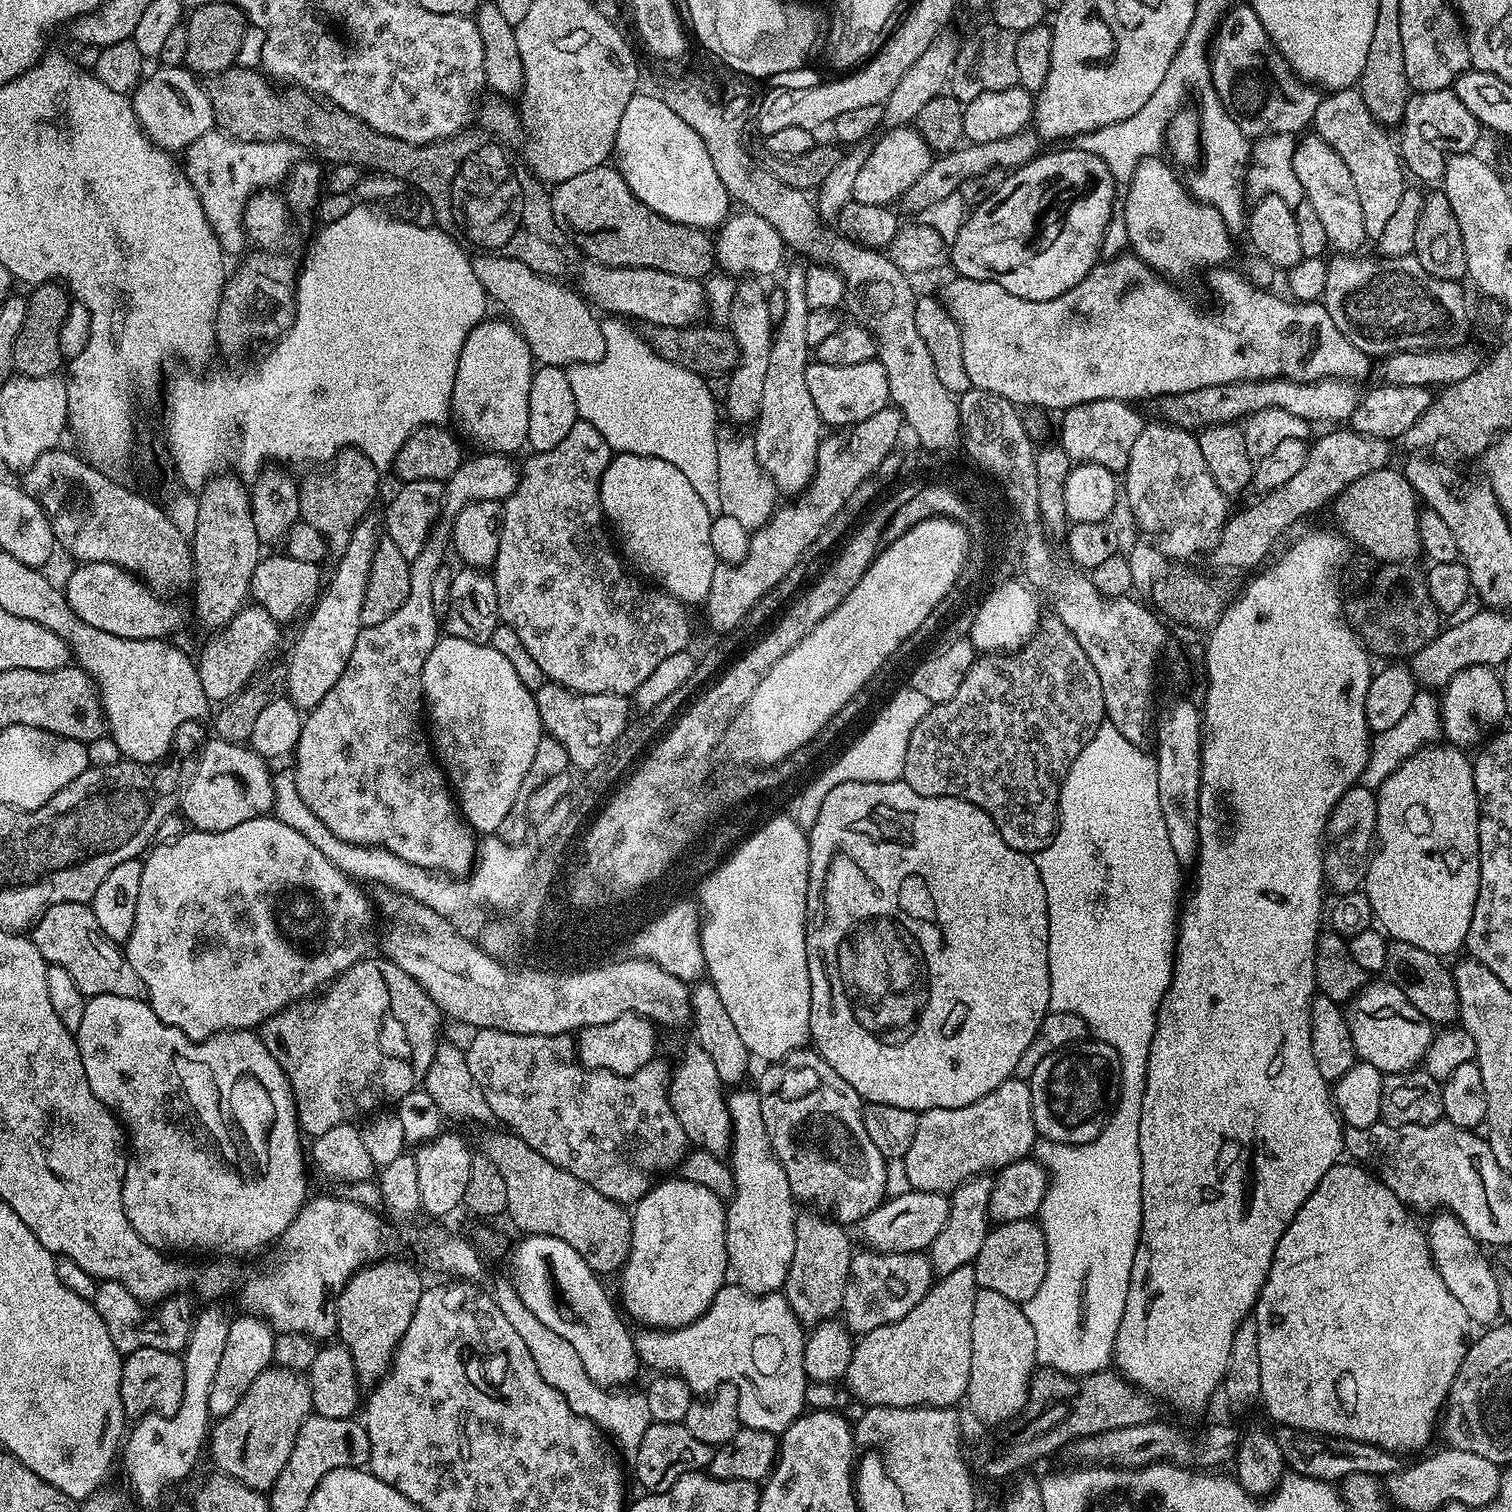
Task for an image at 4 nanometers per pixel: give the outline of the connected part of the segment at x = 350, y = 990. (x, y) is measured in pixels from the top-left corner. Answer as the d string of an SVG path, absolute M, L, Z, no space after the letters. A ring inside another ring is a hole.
M365 958L359 960L357 964L352 964L347 970L341 972L331 984L327 985L326 991L319 998L305 998L289 1004L281 1012L275 1012L269 1020L265 1020L258 1029L260 1039L268 1047L270 1054L278 1062L278 1066L282 1066L282 1070L290 1082L292 1097L296 1099L296 1119L299 1120L301 1129L307 1135L309 1132L309 1137L315 1138L326 1134L326 1130L330 1130L334 1126L359 1121L361 1118L368 1116L369 1113L377 1111L381 1106L395 1105L407 1092L411 1092L413 1088L417 1087L418 1077L426 1076L436 1056L437 1051L432 1046L432 1034L438 1034L442 1023L440 1008L432 1001L430 994L426 994L422 985L414 982L414 978L410 978L410 974L403 972L391 960L384 958L381 959L382 962L379 964L378 961L372 959Z

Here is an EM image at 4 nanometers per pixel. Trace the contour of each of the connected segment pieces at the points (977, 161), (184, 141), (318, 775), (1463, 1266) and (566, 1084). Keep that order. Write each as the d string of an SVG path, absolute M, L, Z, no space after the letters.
M1032 130L1010 134L1010 138L998 138L998 142L982 142L981 144L968 142L963 146L957 146L952 151L937 155L933 159L926 174L922 174L922 178L918 178L918 182L900 196L899 211L901 213L922 213L926 210L926 206L934 206L937 202L942 202L942 198L948 198L950 194L958 192L962 182L965 182L966 179L977 178L995 168L1005 170L1021 168L1023 164L1030 163L1035 156L1040 155L1041 151L1042 141Z
M160 66L157 72L150 71L131 93L130 99L134 106L134 114L140 119L144 133L159 148L176 154L188 148L192 142L201 138L214 128L216 115L208 97L207 87L199 84L197 77L187 67Z
M489 450L480 453L481 456L472 456L469 460L468 457L461 459L458 470L448 477L444 484L444 502L440 505L439 519L432 529L432 535L424 543L423 550L411 557L408 596L400 608L382 622L361 627L342 676L338 682L334 682L326 698L322 698L322 702L318 702L318 706L314 706L303 717L294 753L294 779L298 794L302 794L302 802L306 802L306 806L310 806L310 810L314 810L314 814L318 814L318 818L322 818L322 822L326 822L326 826L338 834L338 838L351 844L385 848L411 864L453 878L463 877L472 871L476 863L478 836L460 815L448 777L433 753L430 736L422 719L420 679L426 658L430 650L434 650L442 632L438 610L430 594L430 582L432 573L445 563L444 544L446 548L452 535L452 521L474 500L507 500L520 480L518 464L512 461L511 455Z
M1440 1210L1432 1218L1433 1220L1426 1224L1428 1253L1432 1255L1434 1266L1442 1282L1446 1284L1446 1290L1450 1290L1454 1298L1458 1298L1458 1303L1462 1305L1462 1310L1466 1310L1473 1325L1495 1325L1500 1316L1496 1285L1498 1276L1495 1271L1492 1273L1488 1269L1488 1260L1484 1257L1485 1249L1464 1229L1452 1212Z
M482 1028L473 1031L466 1044L466 1055L474 1081L481 1087L482 1094L485 1095L486 1102L490 1104L490 1110L493 1112L495 1119L499 1122L501 1120L504 1123L501 1125L505 1129L511 1130L515 1135L521 1136L530 1147L538 1150L538 1154L542 1154L542 1158L546 1158L550 1162L554 1162L554 1166L558 1166L562 1170L574 1174L574 1178L582 1178L590 1186L594 1186L594 1190L598 1190L598 1194L606 1194L606 1198L610 1198L614 1202L625 1206L635 1205L636 1201L643 1198L649 1188L652 1187L654 1183L652 1175L655 1172L664 1172L667 1168L674 1167L675 1169L689 1151L690 1141L688 1136L682 1130L682 1122L678 1122L678 1118L670 1106L670 1098L668 1097L669 1065L666 1066L659 1064L659 1062L653 1062L642 1066L634 1074L619 1076L601 1068L584 1067L578 1059L577 1041L571 1035L539 1036L538 1034L503 1032L494 1028Z

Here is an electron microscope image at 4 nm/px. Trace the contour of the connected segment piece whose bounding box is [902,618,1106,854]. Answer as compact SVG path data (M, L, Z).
M1055 618L1047 620L1045 619L1036 628L1034 635L1019 651L1013 651L1011 654L992 654L987 657L989 660L977 659L966 674L966 678L962 678L962 686L958 686L958 694L954 694L954 698L950 698L946 702L932 706L926 714L926 718L922 718L922 722L918 722L918 726L914 726L914 734L910 734L910 746L906 746L906 762L902 777L904 783L910 786L910 790L918 790L918 794L923 796L953 796L978 806L990 816L994 826L1002 834L1002 838L1006 838L1006 842L1011 848L1029 854L1042 851L1052 841L1052 833L1058 827L1060 788L1064 784L1066 774L1072 768L1074 758L1078 758L1078 754L1082 754L1082 750L1088 745L1090 738L1094 738L1094 734L1098 734L1101 724L1106 720L1102 682L1098 682L1098 670L1094 670L1090 658L1086 658L1086 650L1082 650L1082 646L1078 646L1078 638L1074 638L1072 631L1062 621Z

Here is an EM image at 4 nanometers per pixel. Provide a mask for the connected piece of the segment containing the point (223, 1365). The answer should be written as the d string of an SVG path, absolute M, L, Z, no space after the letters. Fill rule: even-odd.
M255 1314L236 1316L230 1326L230 1334L226 1334L226 1347L215 1375L214 1384L210 1389L209 1414L219 1418L230 1414L238 1402L242 1402L242 1394L250 1390L254 1378L262 1374L273 1363L277 1333L267 1320Z

